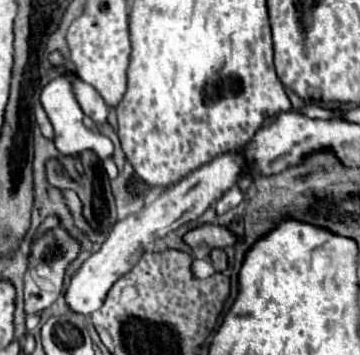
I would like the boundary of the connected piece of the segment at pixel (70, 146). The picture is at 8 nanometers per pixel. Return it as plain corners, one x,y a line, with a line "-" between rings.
62,75
54,81
50,81
44,89
42,89
42,95
40,95
40,103
54,127
54,143
56,143
56,149
60,151
60,155
64,157
74,157
78,155
80,151
84,149
92,149
96,151
96,155
100,159
108,159
114,155
114,145
110,139
104,139
98,131
90,131
82,125
82,107
78,105
76,101
76,95
74,95
74,89
72,89
72,83
74,83
74,77
70,75

